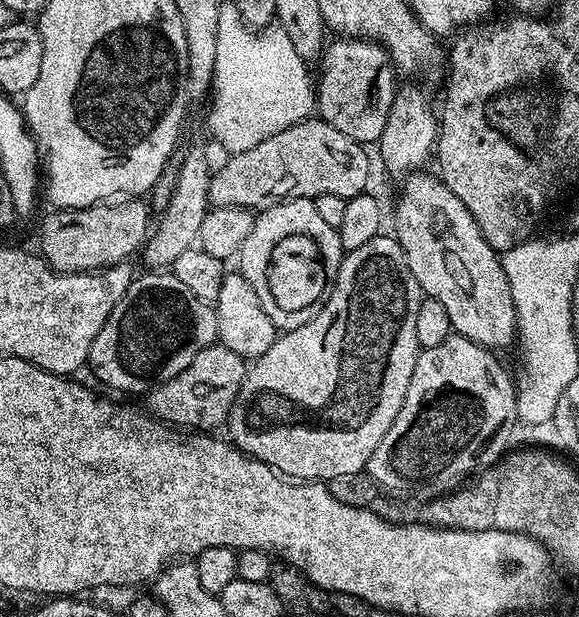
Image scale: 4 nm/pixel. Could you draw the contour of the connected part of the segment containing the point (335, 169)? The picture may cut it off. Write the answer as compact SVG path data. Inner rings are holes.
M309 118L307 120L300 120L286 128L286 130L279 131L278 134L272 135L268 139L264 139L257 146L251 147L250 150L244 152L233 153L228 162L218 171L216 170L208 183L208 198L209 203L216 208L247 208L249 210L263 210L272 204L279 203L282 199L316 199L322 194L336 194L339 197L348 199L358 195L358 193L365 191L369 185L370 178L370 160L368 158L369 152L363 145L357 143L356 140L346 138L340 130L335 130L334 126L330 126L326 121L319 118Z

